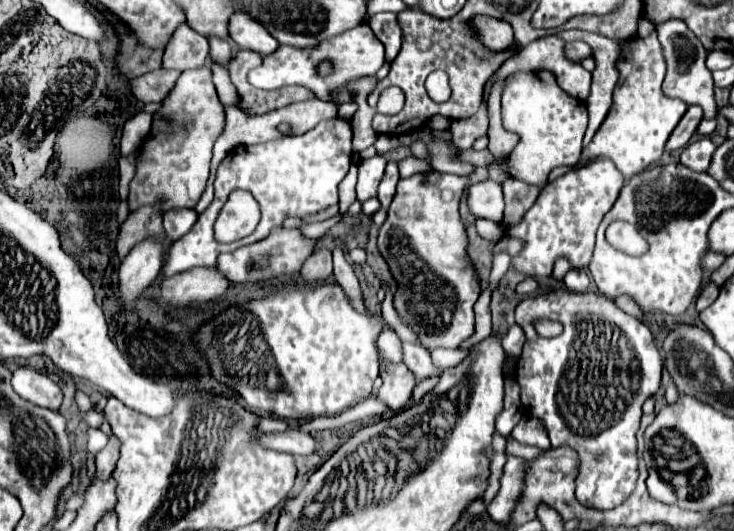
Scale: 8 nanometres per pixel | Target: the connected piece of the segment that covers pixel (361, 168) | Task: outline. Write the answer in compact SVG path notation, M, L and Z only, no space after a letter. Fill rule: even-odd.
M374 156L374 158L358 162L356 194L358 194L360 202L366 202L368 198L374 198L378 194L378 184L382 180L384 168L386 168L384 156Z

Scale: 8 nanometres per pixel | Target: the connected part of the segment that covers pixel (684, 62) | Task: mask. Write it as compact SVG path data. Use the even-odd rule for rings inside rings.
M666 20L656 26L658 40L664 48L668 72L662 84L662 92L670 98L678 98L682 102L696 104L704 110L706 118L716 116L716 98L714 98L714 82L712 82L712 72L706 68L706 56L708 50L698 42L698 38L688 30L688 26L680 20Z

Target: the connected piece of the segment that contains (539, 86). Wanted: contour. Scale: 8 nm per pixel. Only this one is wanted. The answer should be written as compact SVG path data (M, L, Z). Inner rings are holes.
M518 70L508 76L502 90L502 126L520 136L520 142L508 156L512 178L542 186L548 174L558 166L574 166L582 152L588 114L582 100L566 94L554 74Z

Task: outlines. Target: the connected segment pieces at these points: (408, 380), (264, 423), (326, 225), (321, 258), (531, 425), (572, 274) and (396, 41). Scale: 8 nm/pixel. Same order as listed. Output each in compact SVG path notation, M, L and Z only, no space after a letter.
M388 364L388 366L382 366L380 376L382 376L384 384L380 386L380 390L374 398L382 400L390 412L402 410L412 398L412 390L414 390L412 372L404 364L398 364L398 366Z
M262 417L258 424L258 428L263 432L268 432L271 430L276 430L278 428L283 428L283 430L288 429L288 424L285 420L273 417Z
M330 220L316 222L316 224L304 224L300 230L304 238L322 238L330 230Z
M328 248L314 250L314 254L304 262L300 278L306 282L324 282L332 276L332 252Z
M524 416L516 428L512 430L512 436L522 442L522 444L532 444L532 446L538 446L542 450L548 450L550 448L550 440L546 438L546 430L544 426L532 418L532 416Z
M570 270L566 276L564 276L564 284L570 292L588 292L590 288L590 276L586 270Z
M394 12L372 14L372 16L368 16L368 24L374 30L376 38L384 44L386 60L392 62L396 58L396 54L400 52L400 42L402 42L402 28L398 24L398 14L394 14Z

